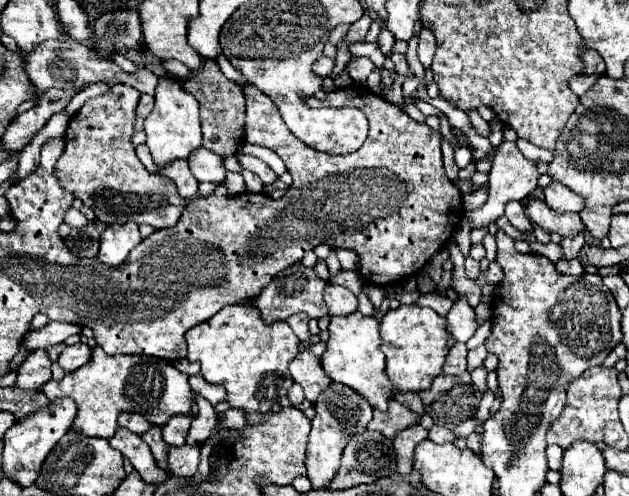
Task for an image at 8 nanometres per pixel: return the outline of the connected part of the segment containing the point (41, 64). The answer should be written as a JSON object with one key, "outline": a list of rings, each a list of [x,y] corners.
{"outline":[[[65,39],[65,41],[49,41],[49,43],[39,43],[27,57],[25,57],[25,73],[29,75],[29,81],[37,87],[39,93],[47,91],[49,87],[59,87],[59,89],[67,89],[67,87],[85,87],[91,83],[125,83],[135,87],[141,93],[147,95],[155,95],[159,77],[155,77],[151,71],[147,69],[139,69],[135,73],[125,73],[117,63],[107,61],[107,59],[97,59],[95,51],[91,51],[89,47],[81,45],[79,41],[73,39]]]}

